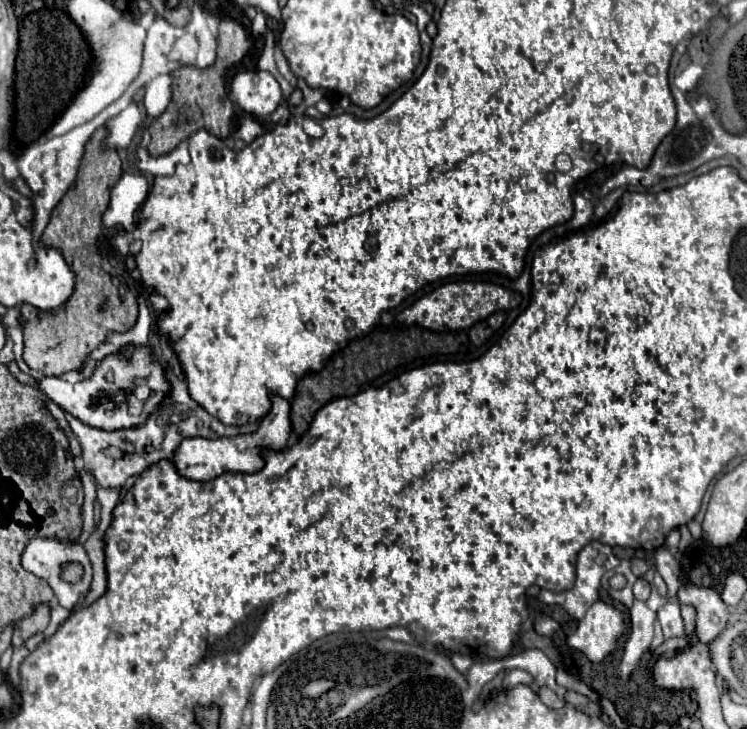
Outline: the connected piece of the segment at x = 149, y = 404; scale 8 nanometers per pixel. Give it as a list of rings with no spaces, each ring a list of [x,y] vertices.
[[[133,345],[131,359],[127,359],[123,353],[107,355],[97,363],[93,375],[85,381],[67,383],[57,377],[43,377],[39,381],[39,389],[79,421],[105,431],[115,431],[143,425],[149,415],[161,409],[165,397],[171,393],[171,383],[165,377],[161,363],[153,359],[151,347]]]

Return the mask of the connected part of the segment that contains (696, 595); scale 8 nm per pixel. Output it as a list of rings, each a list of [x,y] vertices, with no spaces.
[[[681,585],[677,599],[681,605],[691,605],[697,611],[695,635],[699,643],[711,643],[725,629],[729,607],[721,601],[717,591],[697,585]]]

